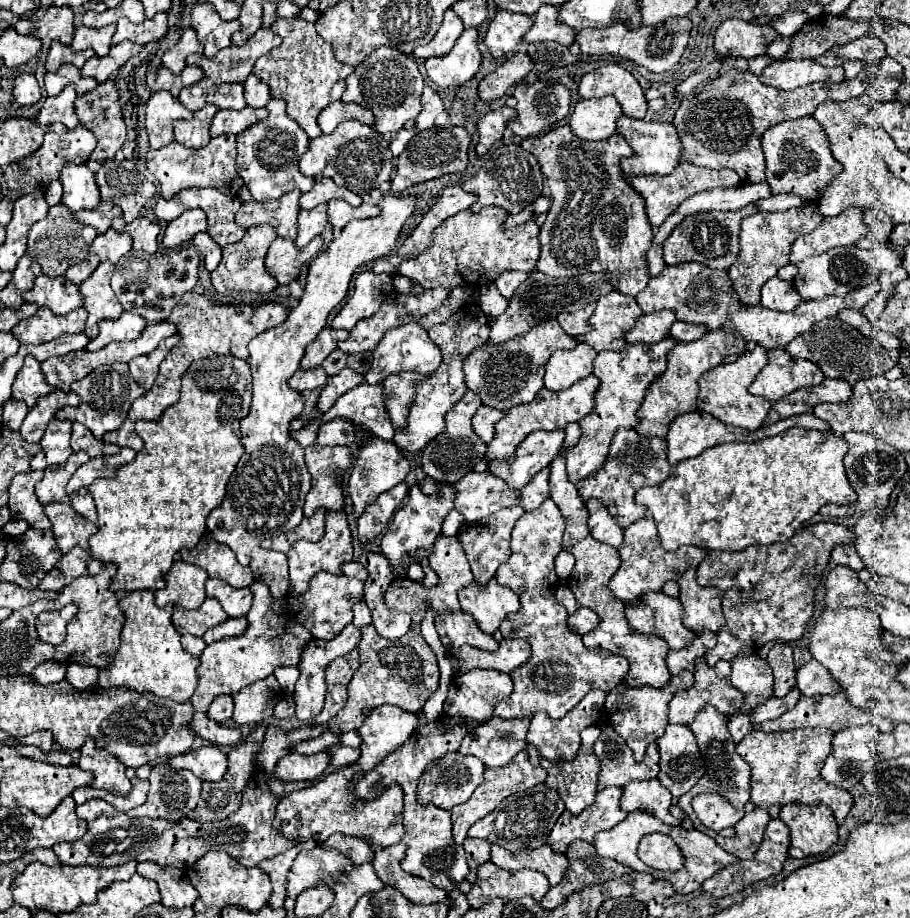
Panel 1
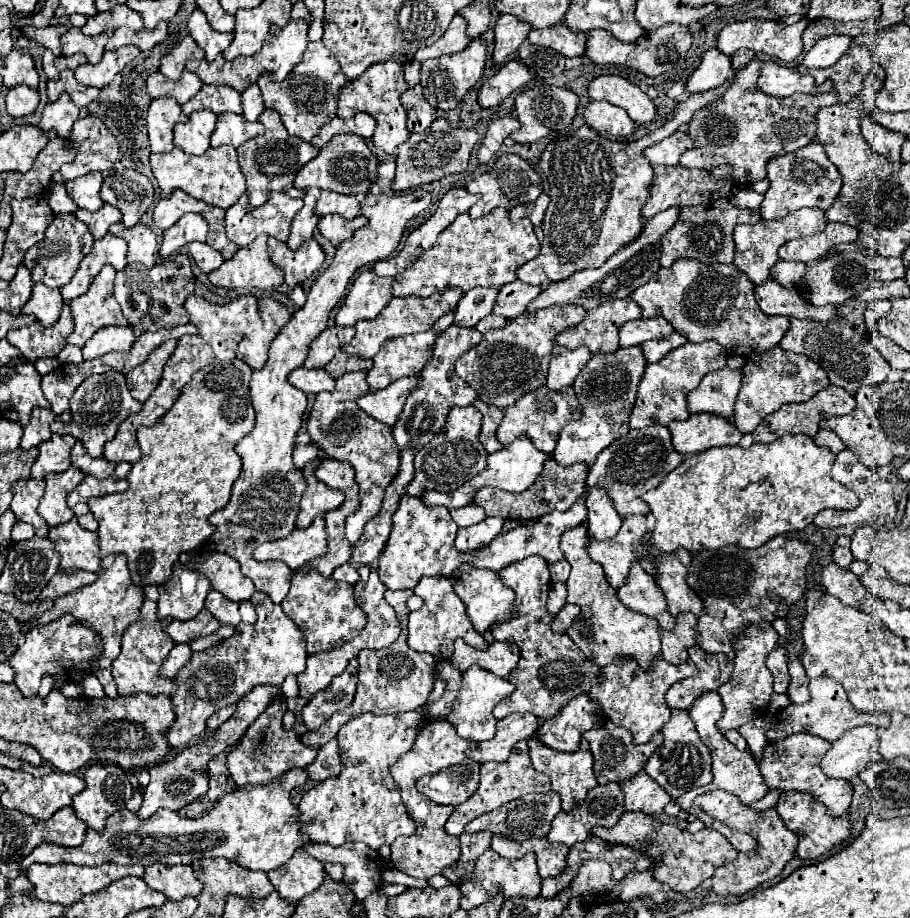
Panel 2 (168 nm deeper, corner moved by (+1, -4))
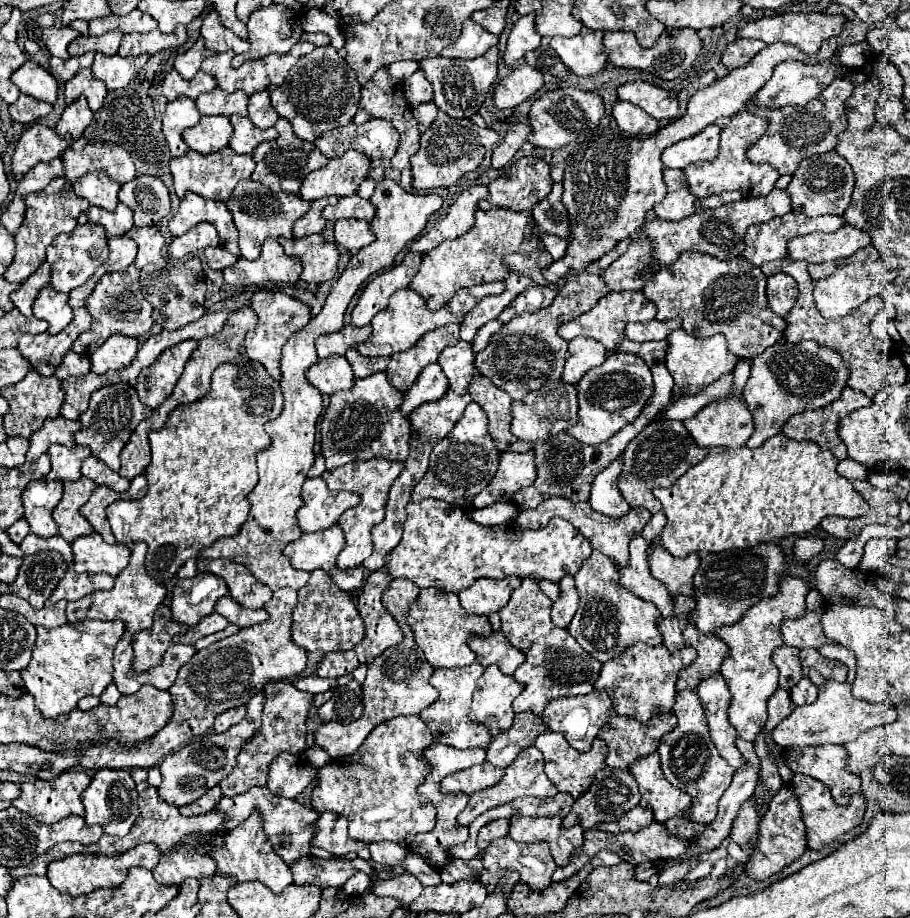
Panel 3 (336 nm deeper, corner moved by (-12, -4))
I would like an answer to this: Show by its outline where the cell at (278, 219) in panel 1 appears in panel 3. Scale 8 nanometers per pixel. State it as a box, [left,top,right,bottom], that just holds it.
[227,179,311,259]

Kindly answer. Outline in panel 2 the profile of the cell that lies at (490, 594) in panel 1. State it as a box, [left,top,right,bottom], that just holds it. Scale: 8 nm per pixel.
[452,567,512,633]

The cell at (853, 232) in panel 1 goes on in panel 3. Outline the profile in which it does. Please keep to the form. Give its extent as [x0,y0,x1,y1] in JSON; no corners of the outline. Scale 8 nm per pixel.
[789,225,871,263]

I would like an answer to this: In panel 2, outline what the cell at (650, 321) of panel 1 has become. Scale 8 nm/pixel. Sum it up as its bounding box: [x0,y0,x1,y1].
[620,317,674,347]

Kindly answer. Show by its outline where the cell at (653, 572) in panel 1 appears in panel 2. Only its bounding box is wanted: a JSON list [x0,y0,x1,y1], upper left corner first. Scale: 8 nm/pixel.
[588,515,648,589]

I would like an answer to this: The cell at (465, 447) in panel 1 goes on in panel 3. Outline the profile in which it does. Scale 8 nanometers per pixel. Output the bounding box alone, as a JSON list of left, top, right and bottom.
[411,401,499,511]

